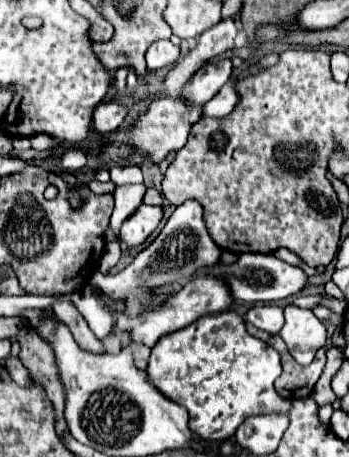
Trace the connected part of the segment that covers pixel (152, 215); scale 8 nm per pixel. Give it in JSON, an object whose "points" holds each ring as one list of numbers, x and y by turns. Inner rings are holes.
{"points":[[143,203,129,219,123,221,119,237,127,247,139,247,157,229,161,219,163,219,161,207,153,207,153,205]]}

